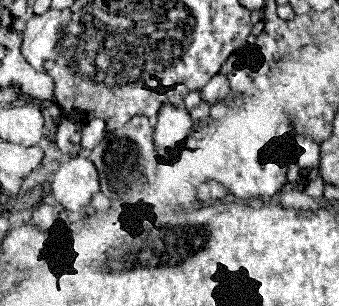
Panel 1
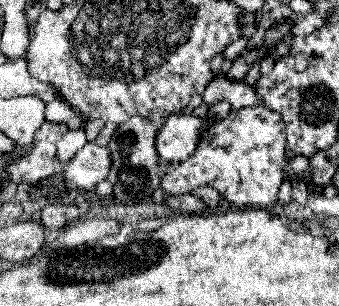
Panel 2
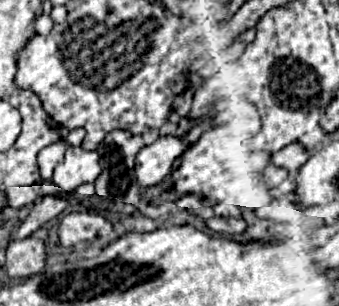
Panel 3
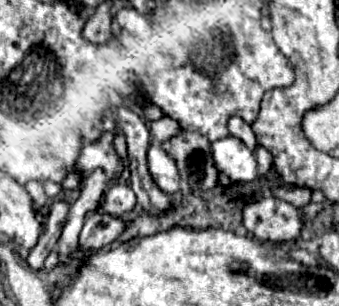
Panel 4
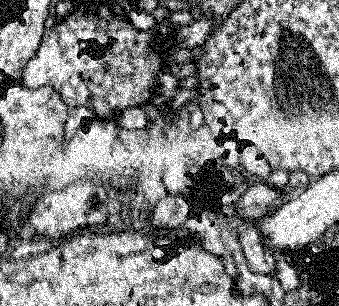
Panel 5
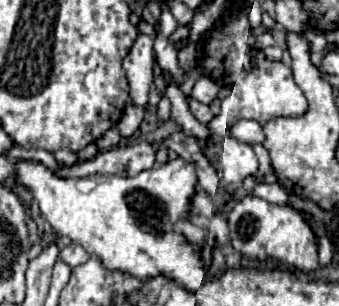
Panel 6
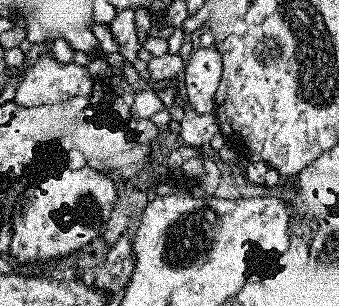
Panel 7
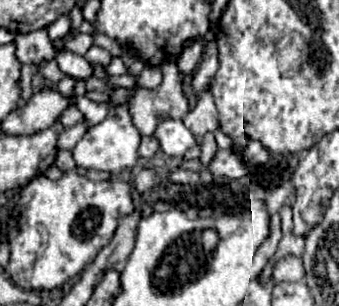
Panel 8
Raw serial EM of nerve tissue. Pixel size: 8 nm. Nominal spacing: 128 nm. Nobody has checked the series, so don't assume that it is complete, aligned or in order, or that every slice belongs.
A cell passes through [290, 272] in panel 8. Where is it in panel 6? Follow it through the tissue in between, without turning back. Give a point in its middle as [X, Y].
[74, 255]

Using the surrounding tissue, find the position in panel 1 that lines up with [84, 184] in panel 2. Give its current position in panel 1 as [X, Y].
[76, 191]

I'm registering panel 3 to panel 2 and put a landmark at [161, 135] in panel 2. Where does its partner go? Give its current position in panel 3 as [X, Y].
[144, 145]

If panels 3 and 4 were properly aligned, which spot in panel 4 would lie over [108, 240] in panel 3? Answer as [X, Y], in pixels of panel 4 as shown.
[243, 233]

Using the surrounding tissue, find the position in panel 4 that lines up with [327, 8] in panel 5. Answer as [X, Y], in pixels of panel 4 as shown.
[9, 0]

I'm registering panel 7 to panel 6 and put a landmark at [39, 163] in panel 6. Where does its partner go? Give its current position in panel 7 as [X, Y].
[304, 184]

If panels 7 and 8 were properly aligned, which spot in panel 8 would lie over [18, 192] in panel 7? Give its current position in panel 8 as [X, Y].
[18, 206]

